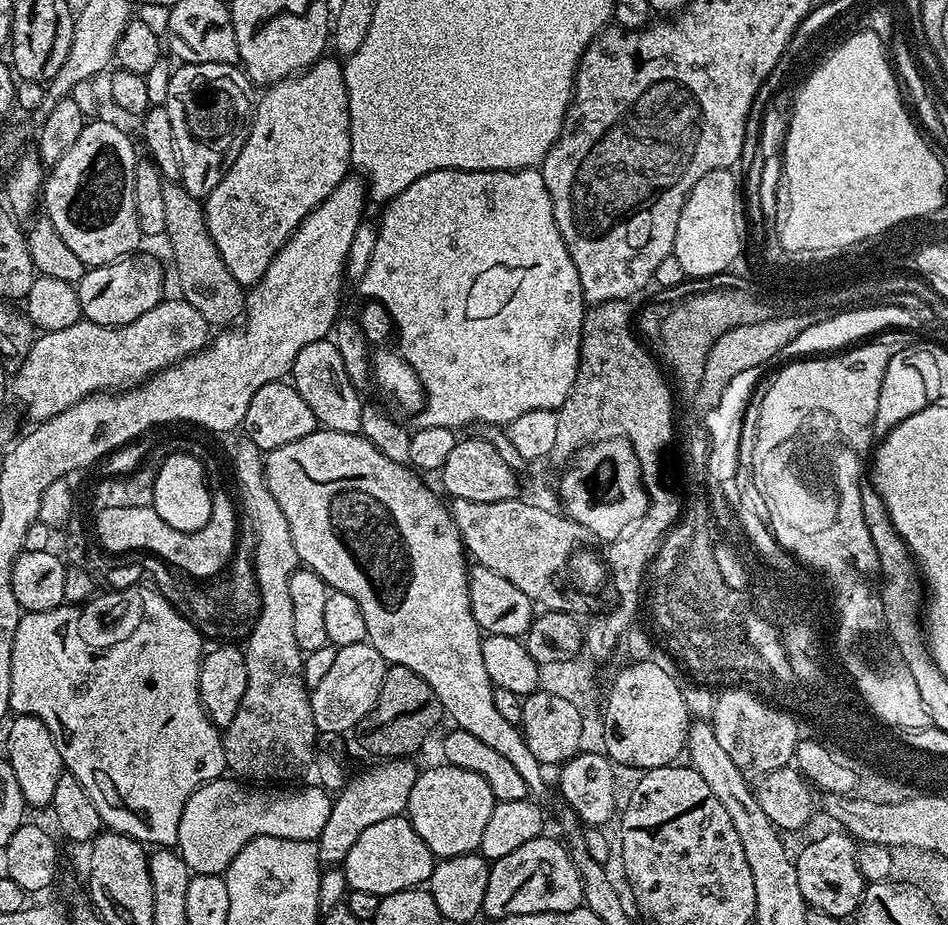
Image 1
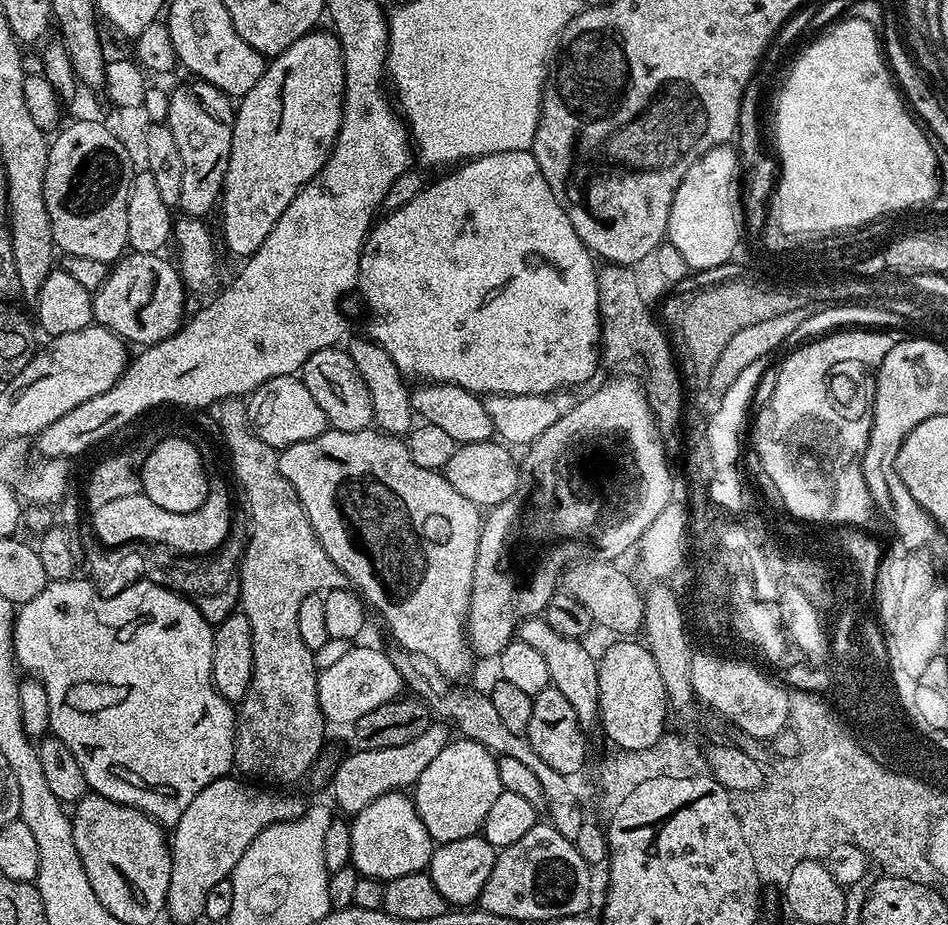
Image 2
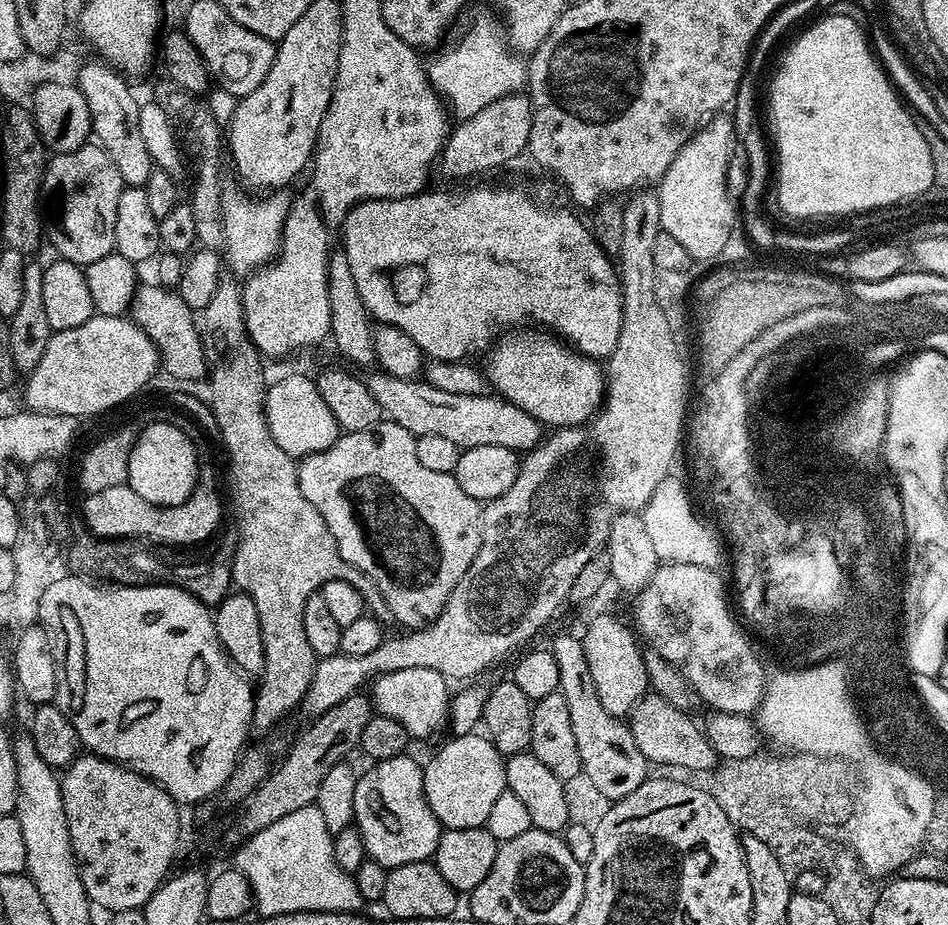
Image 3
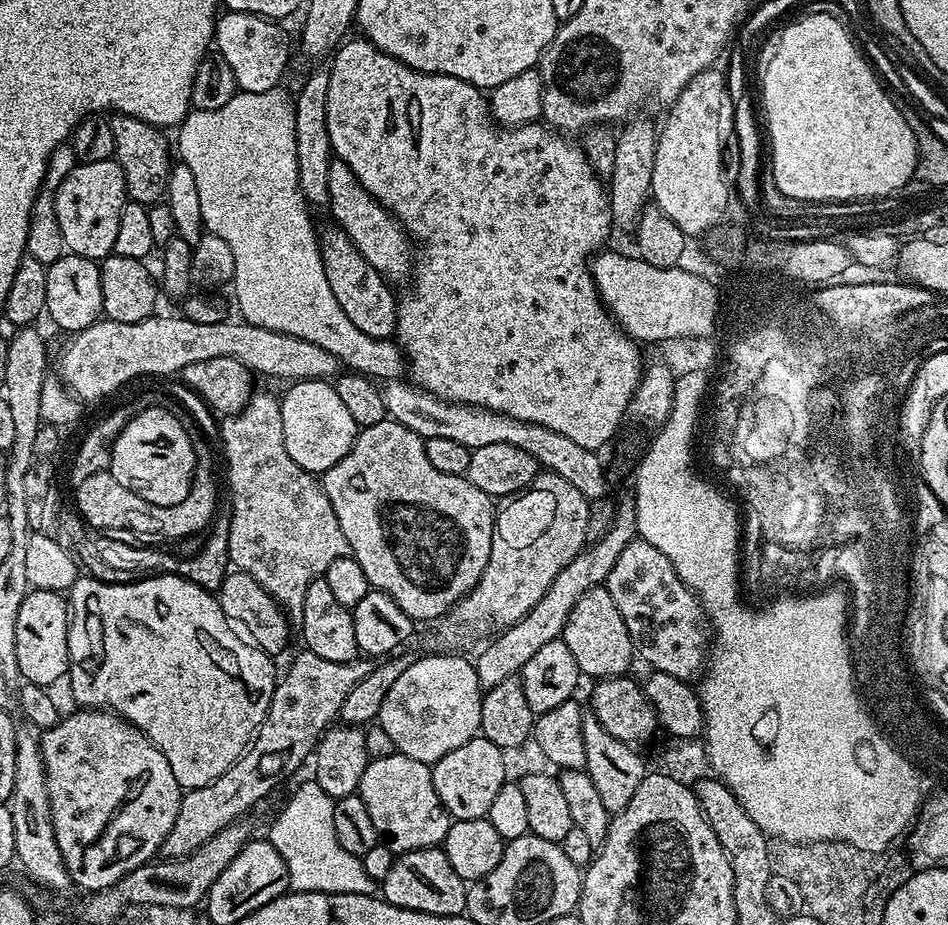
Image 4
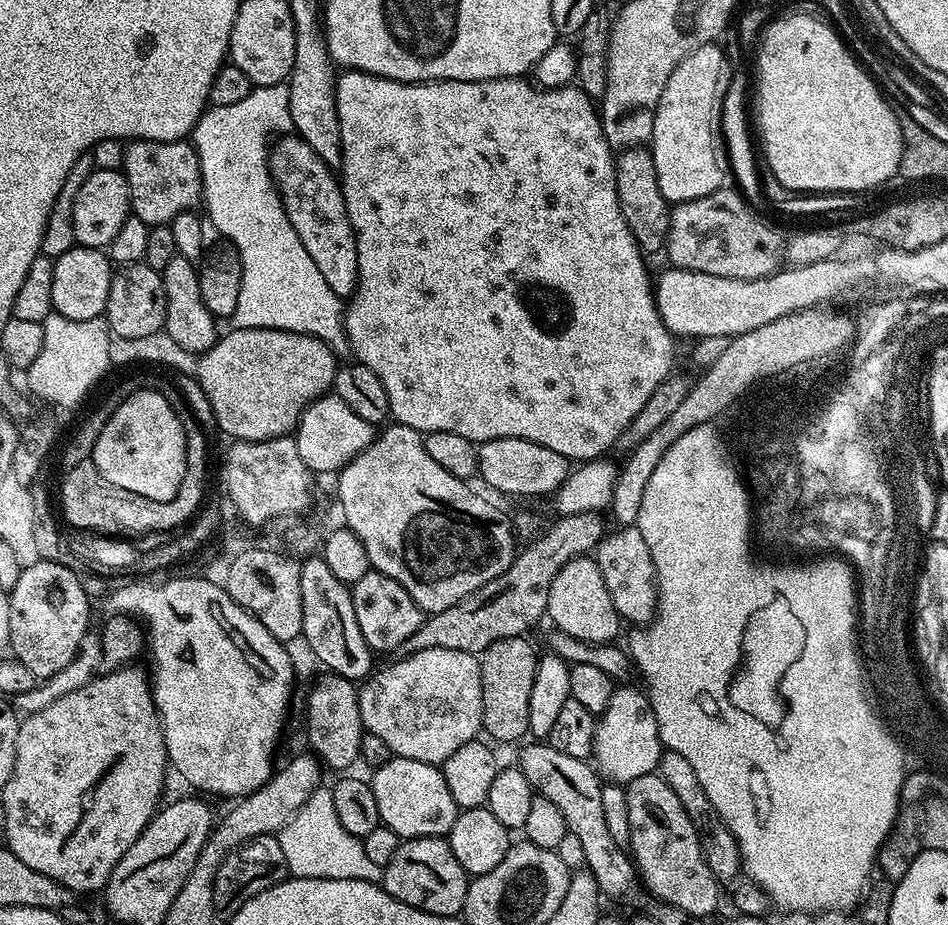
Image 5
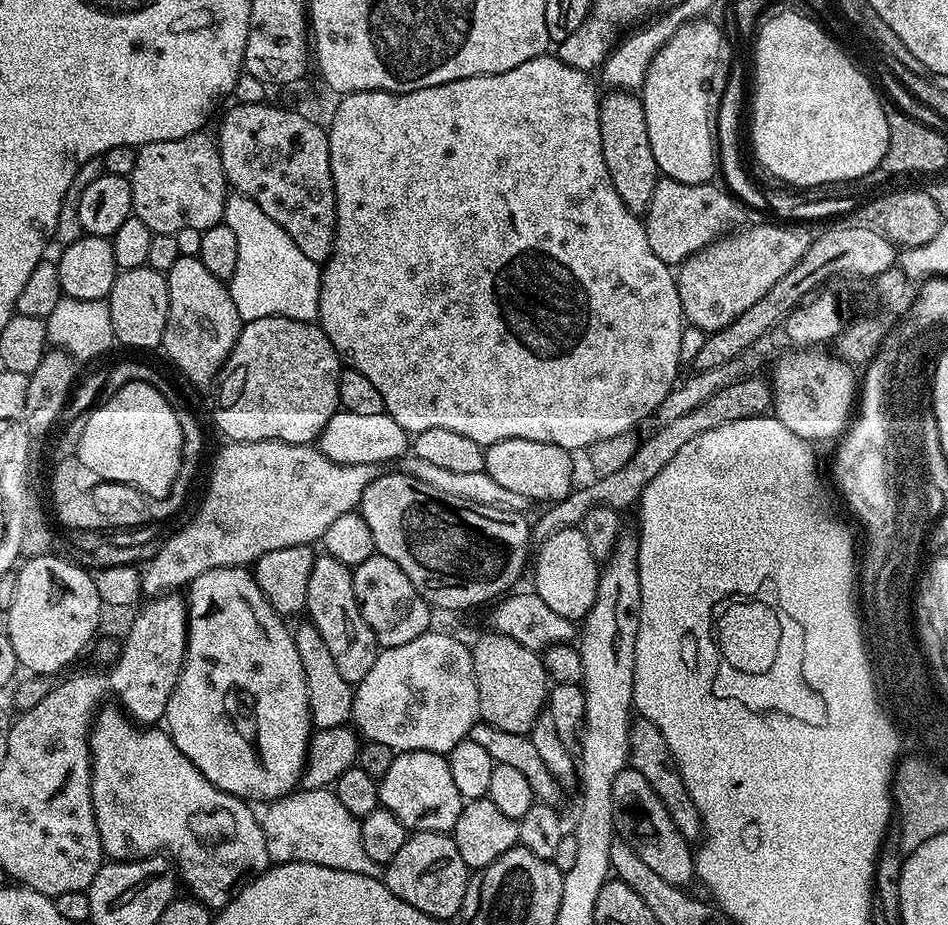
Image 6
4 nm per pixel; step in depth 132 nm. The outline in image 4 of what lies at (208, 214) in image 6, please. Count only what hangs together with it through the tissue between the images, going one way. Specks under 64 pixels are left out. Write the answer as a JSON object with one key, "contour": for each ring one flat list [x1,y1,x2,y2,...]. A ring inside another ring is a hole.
{"contour":[[113,115,110,120,114,130,114,159,122,166,124,191,133,204,151,206,161,203,168,191,168,179,172,173,174,152,163,131,153,128,133,116]]}

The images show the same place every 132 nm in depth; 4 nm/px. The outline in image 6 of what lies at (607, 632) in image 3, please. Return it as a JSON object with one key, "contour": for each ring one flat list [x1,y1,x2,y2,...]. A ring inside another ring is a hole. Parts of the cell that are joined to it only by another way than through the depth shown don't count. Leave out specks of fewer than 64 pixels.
{"contour":[[580,526,559,528,554,534,543,537,539,541,540,549,535,549,536,565,531,565,530,576,534,583,534,591,554,614,562,614,562,618,575,622,583,621,588,615,590,606,594,606,594,598,598,594,598,578,601,565,591,552,586,534]]}

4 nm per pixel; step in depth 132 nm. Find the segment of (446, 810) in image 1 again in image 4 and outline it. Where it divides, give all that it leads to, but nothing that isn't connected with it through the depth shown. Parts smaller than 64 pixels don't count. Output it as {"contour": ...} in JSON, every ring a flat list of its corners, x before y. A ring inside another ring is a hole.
{"contour":[[478,734,470,742,462,742,458,750,450,750,446,758,431,765,434,790,438,790,438,798,452,820,487,817,498,790,502,790,506,782,504,756,505,749,494,746,494,742]]}

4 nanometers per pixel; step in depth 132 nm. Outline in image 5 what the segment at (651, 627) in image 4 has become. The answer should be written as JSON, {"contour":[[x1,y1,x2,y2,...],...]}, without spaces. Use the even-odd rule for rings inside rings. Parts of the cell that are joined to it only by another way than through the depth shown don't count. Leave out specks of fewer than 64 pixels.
{"contour":[[623,525,605,533,594,550,594,559,602,573,602,578,609,591,615,610,623,621,642,626,649,622,656,613,656,571,653,559,639,528,635,525]]}

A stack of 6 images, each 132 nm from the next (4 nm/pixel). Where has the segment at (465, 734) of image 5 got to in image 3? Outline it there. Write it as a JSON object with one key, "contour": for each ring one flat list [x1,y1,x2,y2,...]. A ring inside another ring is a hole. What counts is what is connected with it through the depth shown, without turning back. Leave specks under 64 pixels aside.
{"contour":[[394,670,390,674,382,674,371,681,370,699,375,711,386,718,394,718,394,722,402,722,402,726,407,730,409,737,413,741,424,740,427,736,432,736,440,727,448,724,448,710,450,707,450,681,448,677,438,674,438,670]]}

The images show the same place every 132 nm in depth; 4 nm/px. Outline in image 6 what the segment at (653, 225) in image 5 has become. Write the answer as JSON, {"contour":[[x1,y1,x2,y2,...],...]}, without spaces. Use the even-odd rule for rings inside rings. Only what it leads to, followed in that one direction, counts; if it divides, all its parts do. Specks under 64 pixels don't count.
{"contour":[[608,90,605,93,600,96,602,158,606,158,606,170,610,170,610,182,614,182,618,198,622,198,632,212,643,214,650,206,654,186,662,179,661,170,654,162,654,150,650,150,644,101,628,90]]}

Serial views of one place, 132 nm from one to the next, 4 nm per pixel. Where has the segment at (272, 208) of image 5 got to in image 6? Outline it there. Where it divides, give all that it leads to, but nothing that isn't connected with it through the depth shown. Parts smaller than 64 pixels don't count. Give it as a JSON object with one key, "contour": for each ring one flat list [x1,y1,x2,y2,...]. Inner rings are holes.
{"contour":[[239,194,229,195,224,203,224,219,222,221,234,232,238,244,237,265,231,279,227,281,228,292,234,298,234,306,238,306,241,321,257,320,281,316,295,320,315,321,319,317,321,265,314,263,298,246,294,246,294,238,274,222,274,218,262,214,262,210,250,198]]}

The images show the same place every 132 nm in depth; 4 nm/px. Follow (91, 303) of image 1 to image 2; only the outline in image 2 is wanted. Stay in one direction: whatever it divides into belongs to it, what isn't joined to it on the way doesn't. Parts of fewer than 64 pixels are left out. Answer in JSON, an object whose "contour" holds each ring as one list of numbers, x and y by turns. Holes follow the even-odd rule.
{"contour":[[129,251,123,258,115,261,111,265,106,282,92,297,93,321,109,328,121,340,132,346,135,346,135,344,140,344,136,346,157,344,166,338,170,338,173,334,174,326,181,323,180,315,184,312,186,289,184,280,180,276,179,267,171,259,168,261,163,260,164,258,163,255,154,252,142,254,141,252]]}

